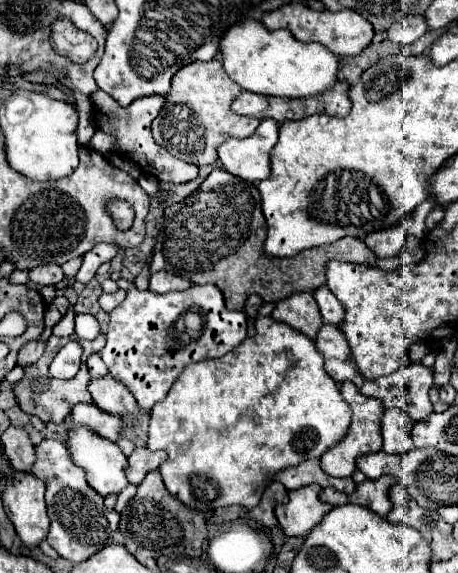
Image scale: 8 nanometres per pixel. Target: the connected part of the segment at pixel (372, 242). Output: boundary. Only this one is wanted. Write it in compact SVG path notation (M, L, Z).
M398 224L388 230L368 234L364 242L378 258L394 258L400 254L404 246L404 238L406 238L406 230L402 224Z

